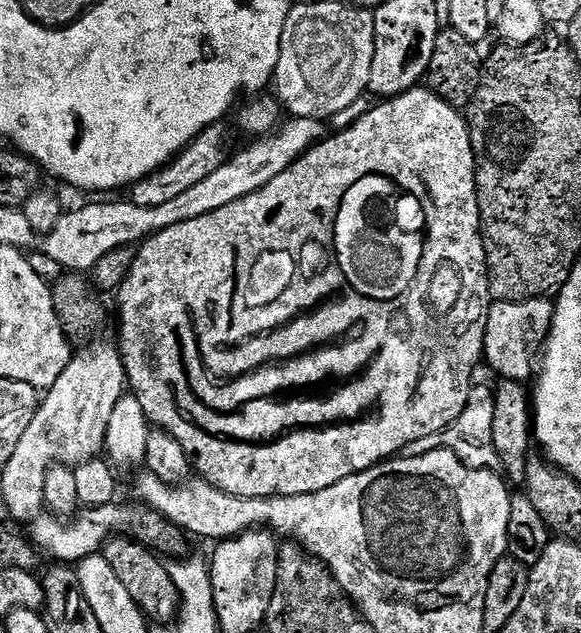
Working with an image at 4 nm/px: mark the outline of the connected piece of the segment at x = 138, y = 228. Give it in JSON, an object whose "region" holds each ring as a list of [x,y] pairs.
{"region":[[[290,118],[285,121],[277,130],[253,141],[254,144],[251,148],[246,149],[244,152],[237,152],[231,155],[227,159],[226,163],[220,166],[220,170],[215,170],[213,174],[208,174],[208,178],[204,178],[204,182],[199,182],[197,186],[192,186],[192,190],[184,190],[184,194],[178,195],[177,198],[172,198],[172,202],[164,202],[164,206],[152,206],[151,208],[144,208],[142,206],[136,206],[133,202],[126,202],[126,204],[86,204],[83,208],[78,208],[75,212],[70,210],[63,211],[61,218],[56,222],[56,226],[52,231],[45,233],[43,244],[40,244],[41,251],[46,252],[47,256],[52,258],[53,261],[58,262],[62,269],[70,274],[86,274],[89,273],[95,266],[96,262],[100,262],[100,258],[104,258],[104,254],[112,254],[112,250],[117,248],[129,248],[137,245],[139,242],[146,239],[147,236],[153,236],[154,233],[164,230],[168,226],[176,226],[180,222],[188,222],[192,218],[204,218],[204,214],[212,214],[212,210],[220,210],[220,206],[228,206],[228,202],[236,202],[240,198],[244,198],[248,194],[258,191],[259,188],[263,188],[268,182],[272,182],[272,178],[276,178],[276,174],[280,174],[284,170],[288,170],[288,166],[292,166],[299,158],[303,156],[309,148],[313,148],[319,140],[323,139],[324,131],[323,121],[313,120],[312,118]]]}

